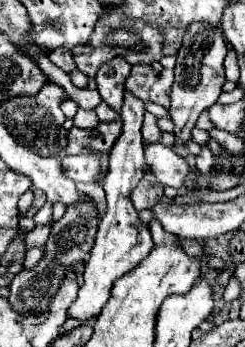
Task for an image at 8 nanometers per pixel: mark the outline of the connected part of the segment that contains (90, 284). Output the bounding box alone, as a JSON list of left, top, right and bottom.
[67,93,155,321]

